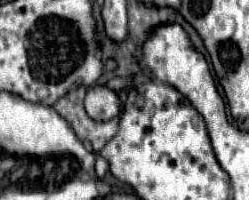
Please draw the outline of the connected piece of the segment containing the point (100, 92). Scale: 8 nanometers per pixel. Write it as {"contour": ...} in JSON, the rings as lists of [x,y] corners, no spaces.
{"contour":[[[97,84],[87,90],[85,110],[97,122],[107,122],[121,112],[121,100],[117,92],[107,88],[105,84]]]}

